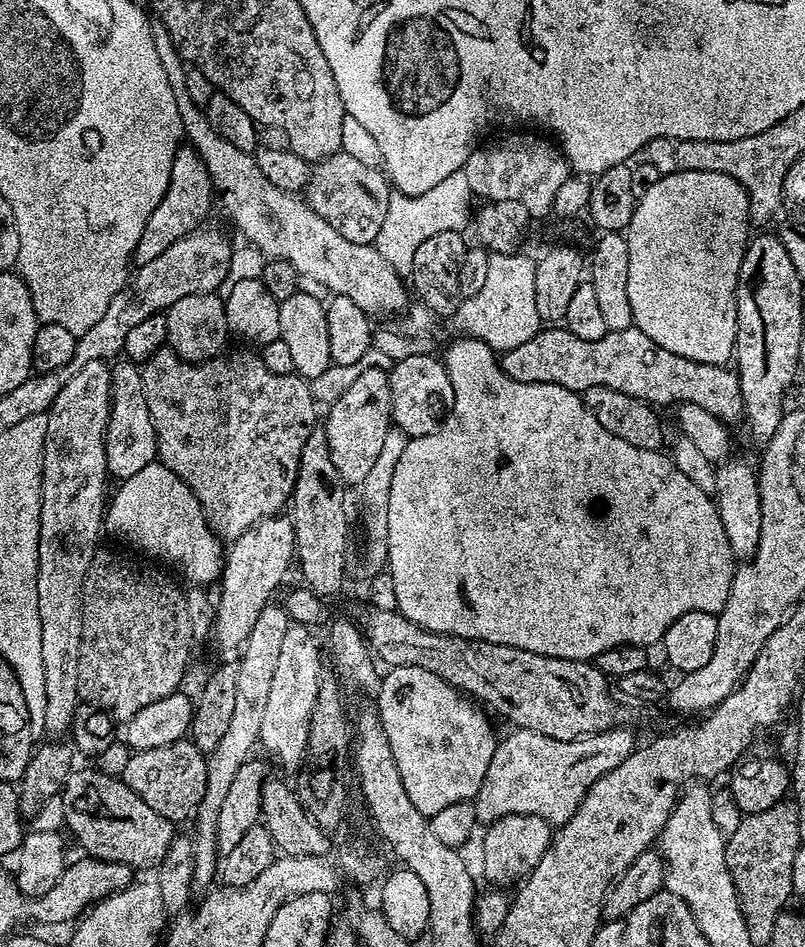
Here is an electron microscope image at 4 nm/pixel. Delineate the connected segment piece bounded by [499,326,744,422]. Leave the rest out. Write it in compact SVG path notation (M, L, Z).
M544 326L530 342L522 342L522 346L514 346L514 350L503 353L499 357L502 370L510 378L518 382L550 382L558 386L566 386L566 390L583 393L590 386L606 386L610 390L618 390L622 394L630 394L634 398L644 400L653 406L660 404L693 404L702 406L710 414L720 420L733 422L741 419L744 412L744 398L740 392L740 377L731 367L723 364L699 364L690 358L682 358L682 354L670 354L670 350L662 350L658 342L646 338L638 327L607 332L598 342L586 342L586 338L578 338L578 334L570 334L563 326Z

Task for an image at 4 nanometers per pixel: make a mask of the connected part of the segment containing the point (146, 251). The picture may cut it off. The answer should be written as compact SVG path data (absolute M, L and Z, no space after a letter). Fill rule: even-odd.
M182 146L176 152L174 166L171 167L167 192L142 230L133 263L137 267L145 265L151 259L158 258L158 255L162 254L167 246L173 245L178 238L195 231L204 222L202 220L207 216L212 204L214 206L214 189L204 161L193 147Z

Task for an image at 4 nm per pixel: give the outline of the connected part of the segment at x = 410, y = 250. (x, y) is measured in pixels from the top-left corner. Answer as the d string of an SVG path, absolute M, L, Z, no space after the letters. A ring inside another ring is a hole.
M462 170L450 174L450 178L442 178L438 186L426 190L424 194L405 196L401 191L393 191L390 210L386 210L386 222L382 222L382 230L374 246L397 272L411 273L414 253L418 246L422 246L422 242L426 242L426 238L442 234L446 230L460 232L467 227L474 213L472 200L474 201L474 193L470 190L470 182L466 182L466 174Z

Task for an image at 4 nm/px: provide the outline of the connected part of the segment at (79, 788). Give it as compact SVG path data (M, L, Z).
M95 767L69 772L62 795L65 806L63 827L72 831L73 838L93 860L118 862L133 870L156 870L178 835L177 829L172 829L175 828L173 821L162 818L158 810L150 810L125 780L97 772Z

